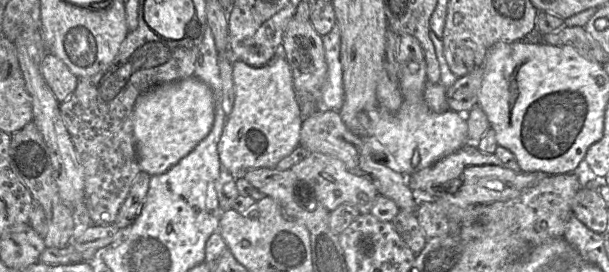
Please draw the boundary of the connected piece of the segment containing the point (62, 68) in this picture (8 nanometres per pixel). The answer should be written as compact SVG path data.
M47 52L42 60L42 73L60 103L68 99L77 87L79 78L51 52Z

